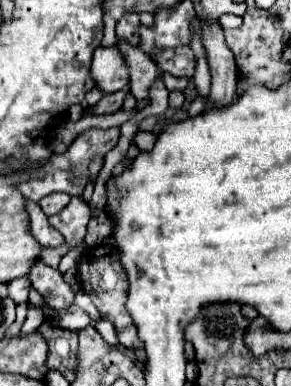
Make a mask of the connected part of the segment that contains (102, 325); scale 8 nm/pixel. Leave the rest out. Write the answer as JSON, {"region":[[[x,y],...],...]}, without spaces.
{"region":[[[101,319],[97,322],[95,328],[99,332],[99,334],[104,338],[104,340],[106,340],[106,342],[112,344],[113,346],[116,346],[118,344],[117,333],[112,322],[110,322],[109,320]]]}

